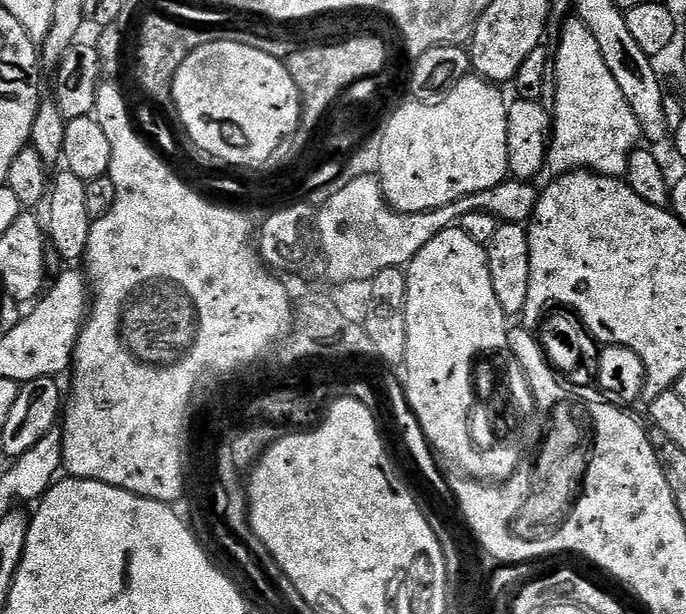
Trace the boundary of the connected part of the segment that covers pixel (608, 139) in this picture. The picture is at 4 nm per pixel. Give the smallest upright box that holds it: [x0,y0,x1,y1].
[547,18,642,178]

